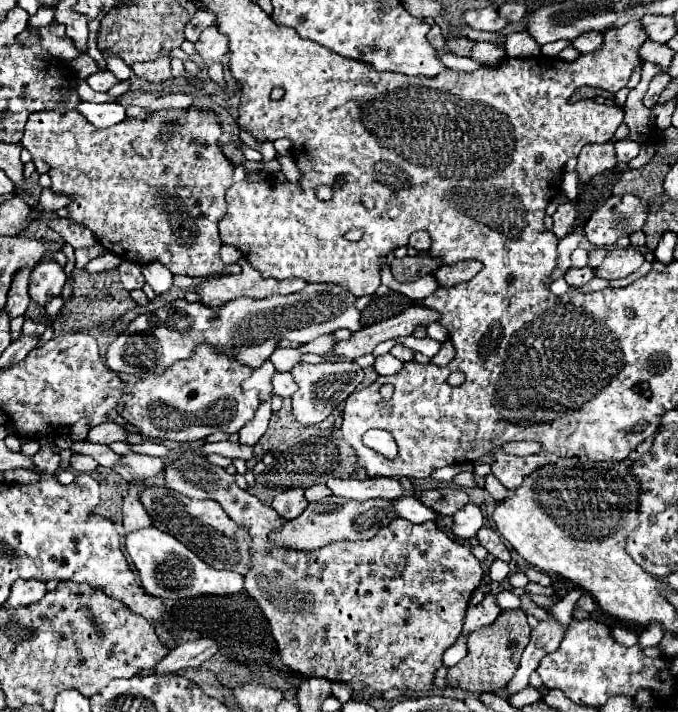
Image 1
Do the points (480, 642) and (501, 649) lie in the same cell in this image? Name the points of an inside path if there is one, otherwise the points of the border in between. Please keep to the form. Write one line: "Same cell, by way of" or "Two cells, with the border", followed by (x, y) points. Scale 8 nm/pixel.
Same cell, by way of (490, 647)

